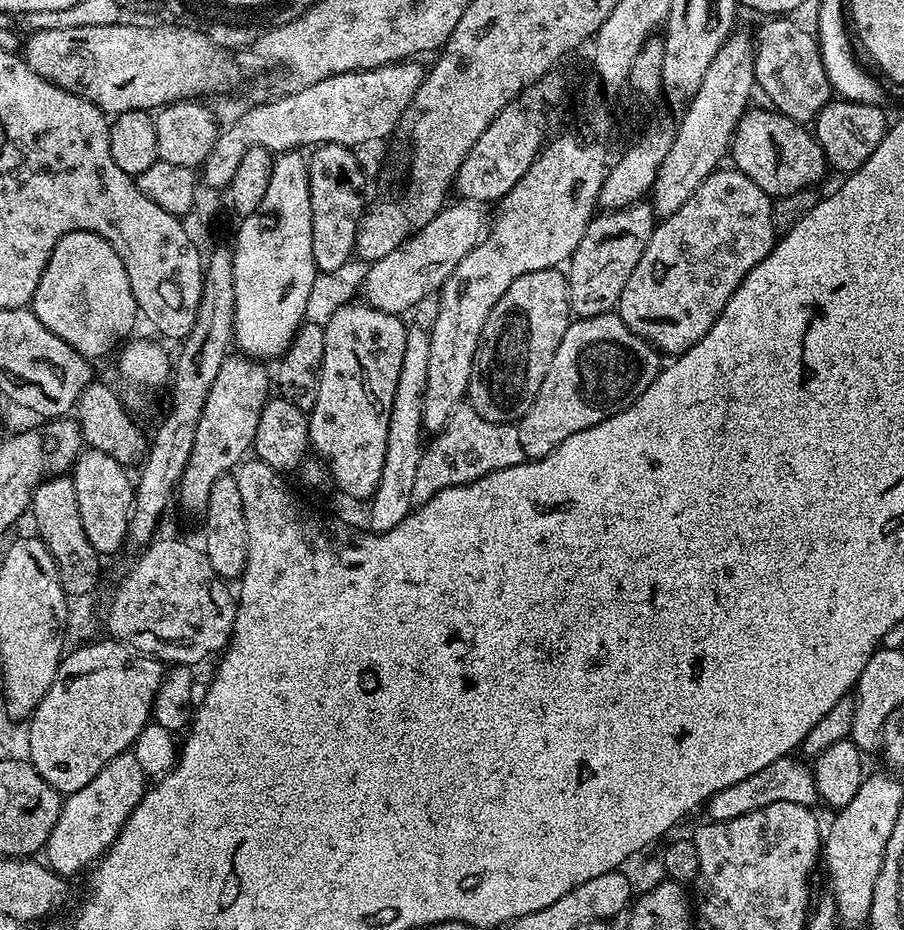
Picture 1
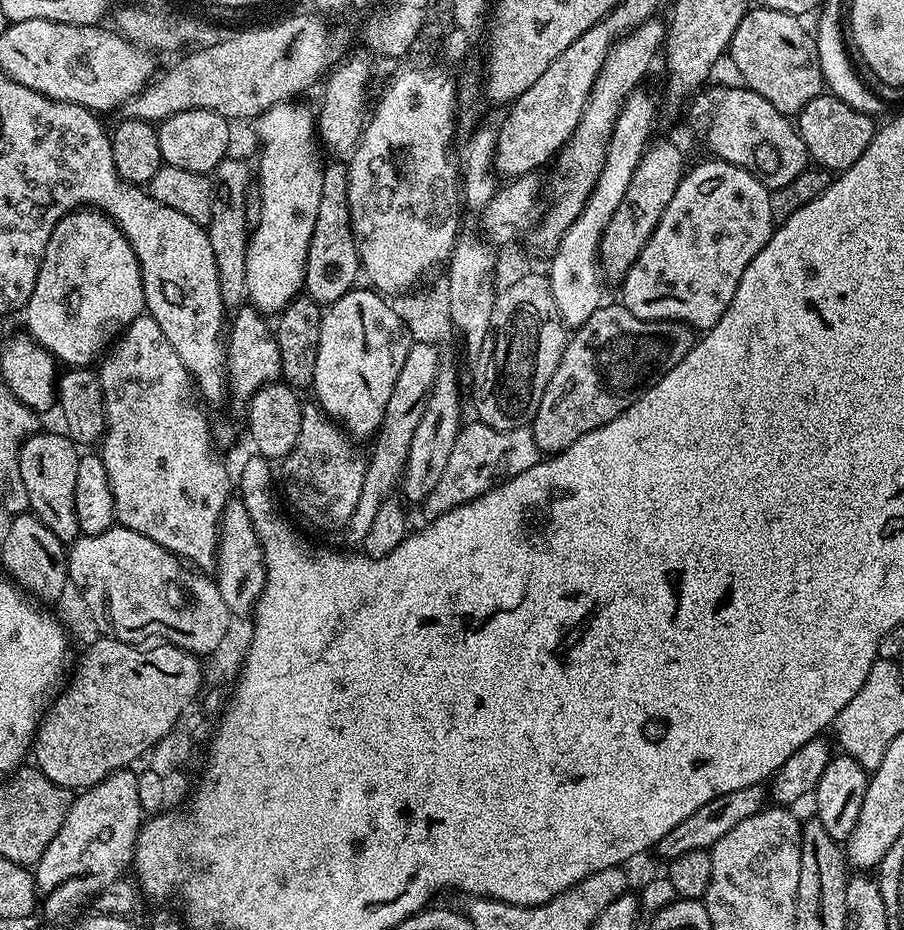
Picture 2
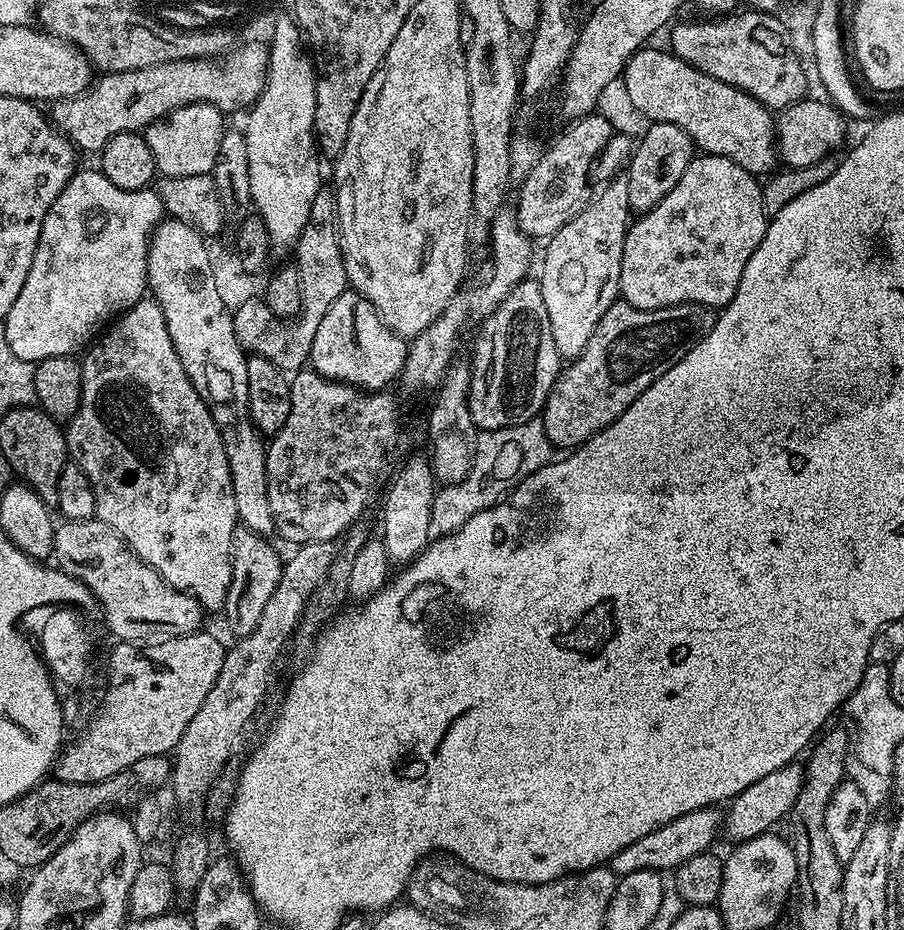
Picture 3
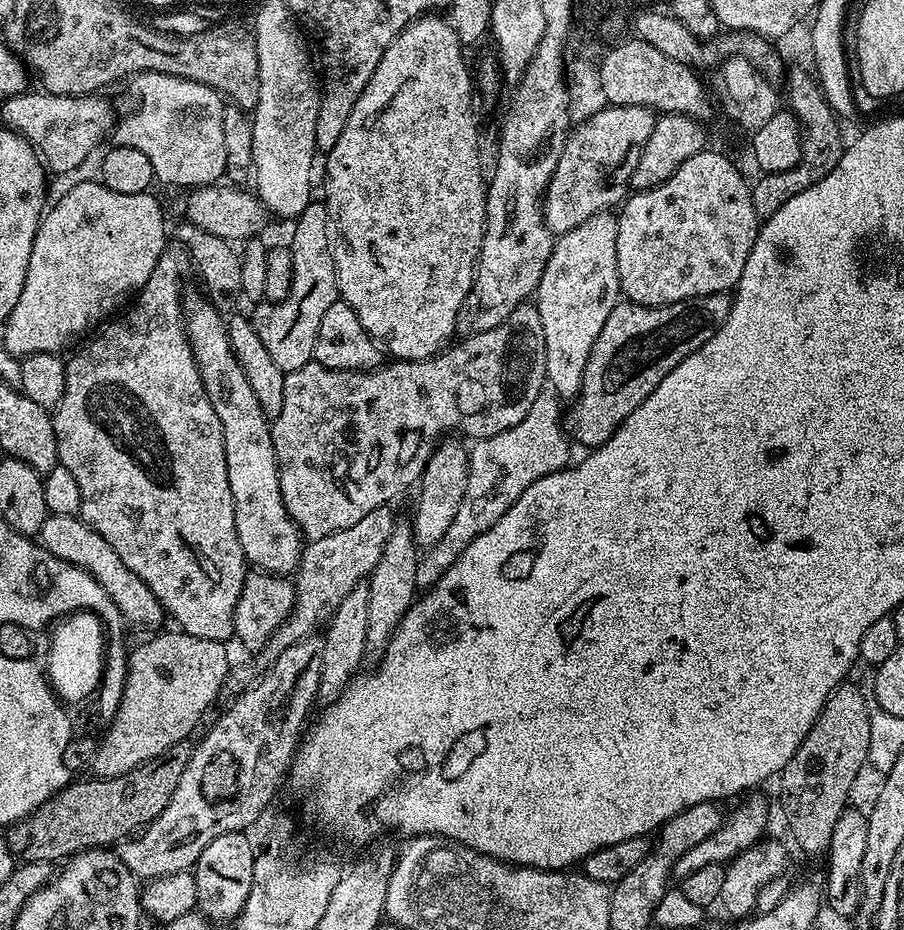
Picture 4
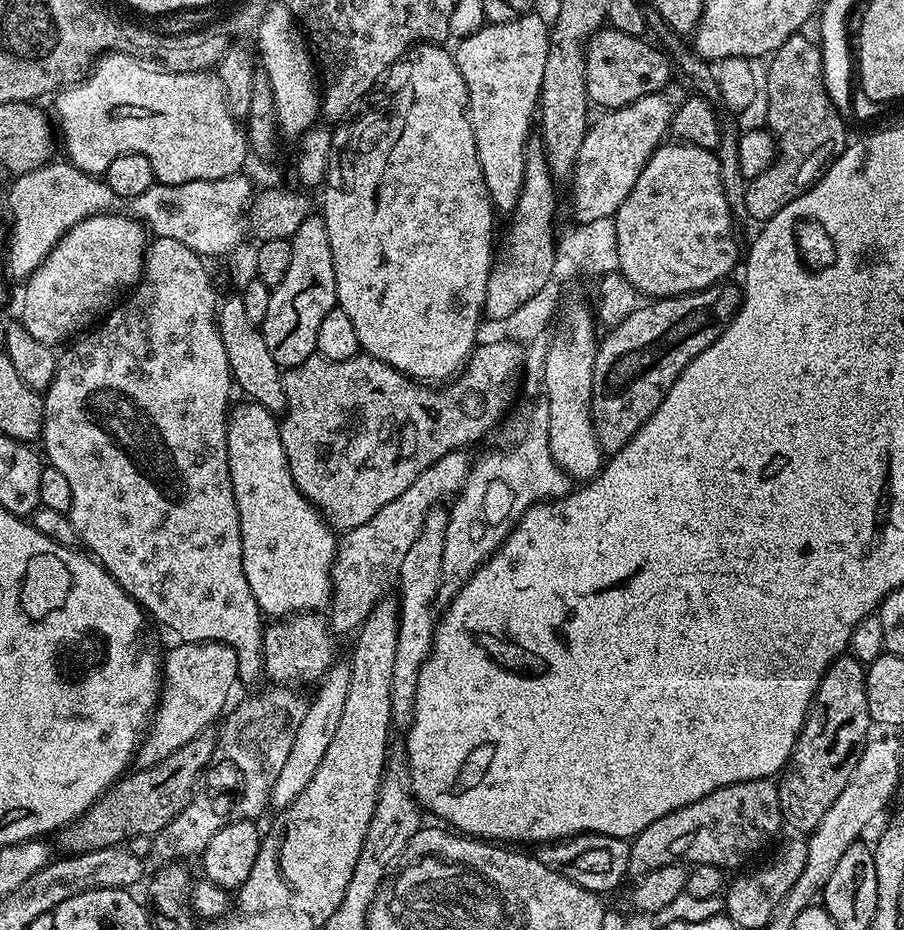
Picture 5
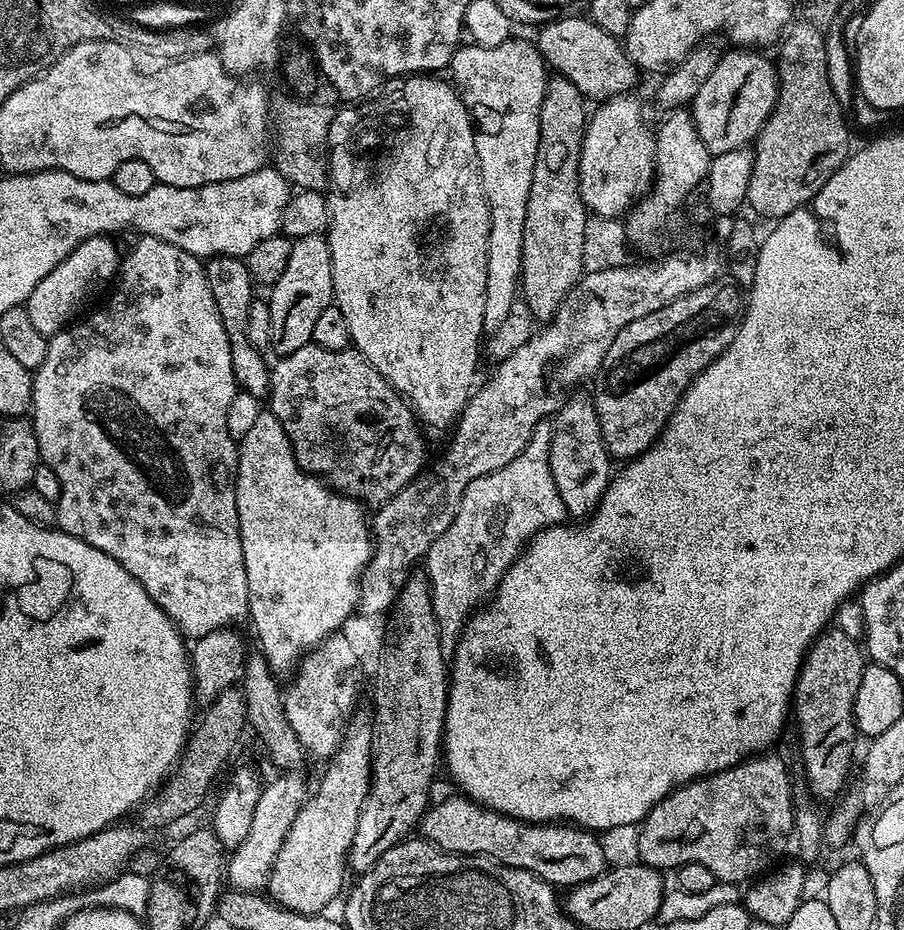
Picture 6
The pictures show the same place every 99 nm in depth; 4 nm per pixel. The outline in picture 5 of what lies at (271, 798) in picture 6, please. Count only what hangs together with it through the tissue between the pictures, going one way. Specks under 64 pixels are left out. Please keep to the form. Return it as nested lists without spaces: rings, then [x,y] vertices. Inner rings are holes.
[[[333,662],[328,673],[319,681],[315,689],[316,697],[307,701],[308,709],[302,718],[302,726],[298,726],[298,734],[294,734],[294,746],[290,746],[290,754],[278,773],[278,782],[272,787],[273,809],[279,810],[290,806],[306,786],[310,786],[310,778],[314,778],[314,770],[318,770],[318,762],[326,754],[326,746],[330,746],[330,738],[334,738],[334,730],[338,730],[338,721],[342,718],[342,706],[346,706],[346,690],[350,688],[351,663]]]

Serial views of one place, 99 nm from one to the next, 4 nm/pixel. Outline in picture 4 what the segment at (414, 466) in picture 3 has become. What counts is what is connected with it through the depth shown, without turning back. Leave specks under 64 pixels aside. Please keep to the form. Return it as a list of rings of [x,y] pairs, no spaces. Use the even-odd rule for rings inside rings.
[[[408,522],[397,523],[386,542],[386,550],[378,560],[378,566],[372,571],[366,583],[368,586],[368,605],[366,606],[366,642],[368,652],[383,653],[388,640],[402,622],[406,610],[417,599],[416,576],[418,577],[418,545],[412,534],[412,525]]]

